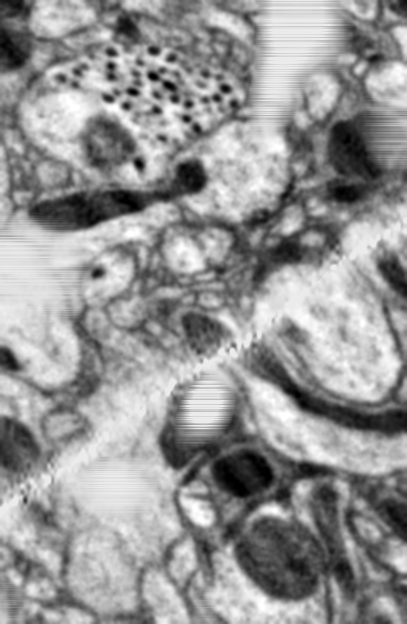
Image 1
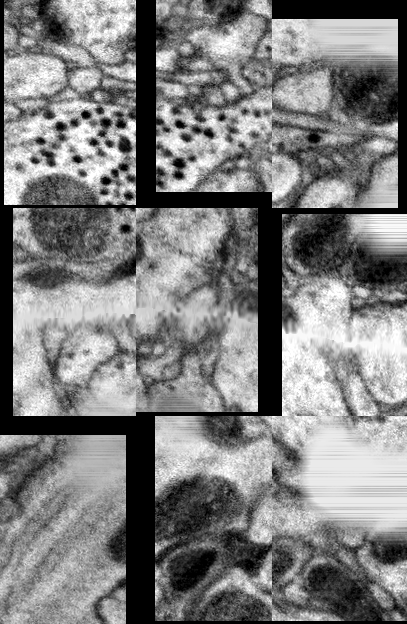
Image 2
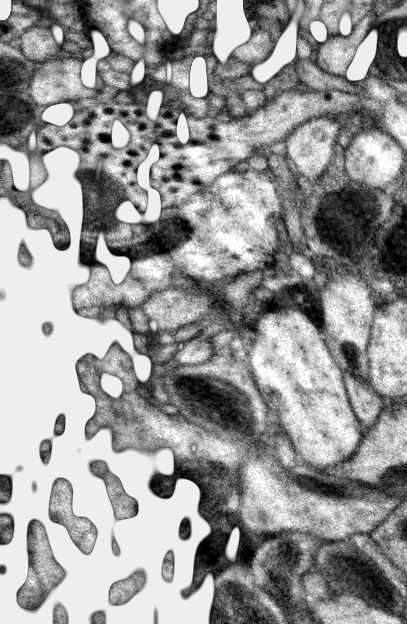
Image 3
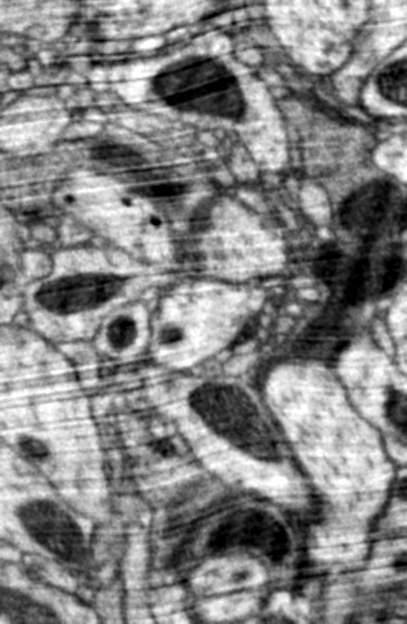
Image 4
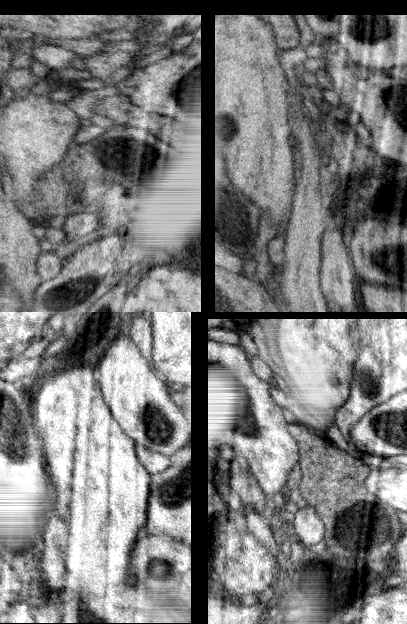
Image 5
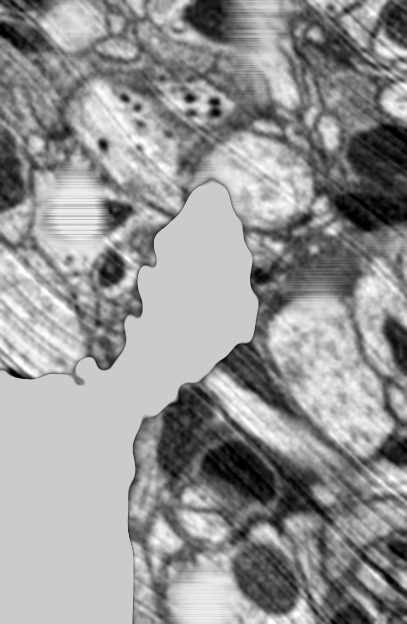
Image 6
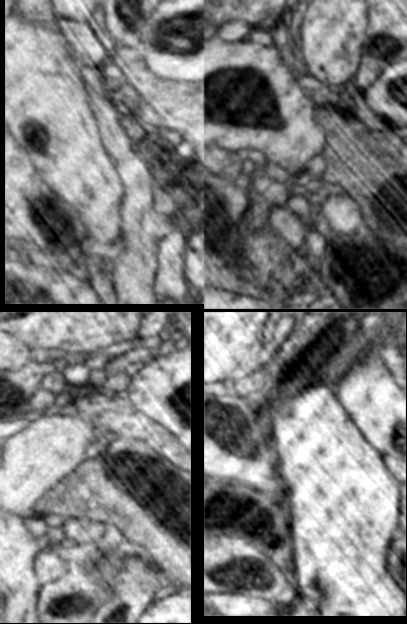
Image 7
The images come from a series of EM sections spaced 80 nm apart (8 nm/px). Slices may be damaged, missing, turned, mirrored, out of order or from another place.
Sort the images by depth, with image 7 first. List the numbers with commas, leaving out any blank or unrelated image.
7, 5, 4, 6, 1, 3, 2

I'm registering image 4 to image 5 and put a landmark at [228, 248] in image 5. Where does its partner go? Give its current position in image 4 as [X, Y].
[67, 569]

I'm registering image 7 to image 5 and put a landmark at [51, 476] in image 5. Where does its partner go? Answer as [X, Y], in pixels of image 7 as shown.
[295, 484]

